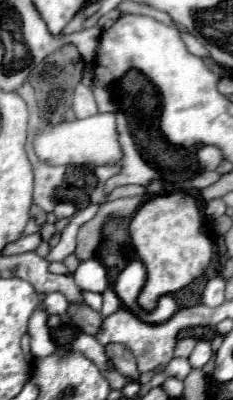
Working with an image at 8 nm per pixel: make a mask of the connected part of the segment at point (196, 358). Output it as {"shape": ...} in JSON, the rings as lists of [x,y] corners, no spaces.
{"shape":[[[199,341],[197,347],[193,349],[193,353],[189,355],[189,363],[197,369],[201,369],[213,355],[213,349],[211,349],[211,343],[209,341]]]}

